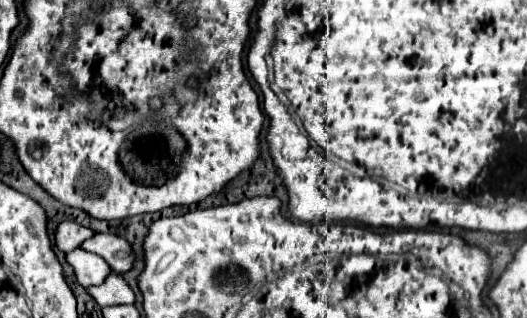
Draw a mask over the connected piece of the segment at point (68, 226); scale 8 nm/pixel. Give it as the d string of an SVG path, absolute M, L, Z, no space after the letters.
M64 220L58 224L56 228L56 234L54 234L54 240L56 240L56 246L62 250L62 252L72 252L80 246L82 240L94 236L94 232L82 224L76 224L72 220Z

